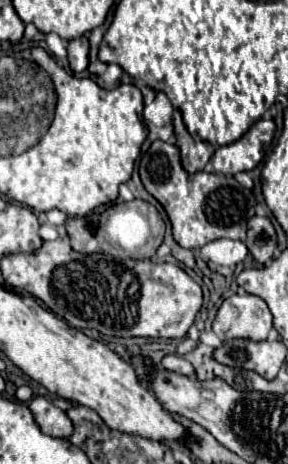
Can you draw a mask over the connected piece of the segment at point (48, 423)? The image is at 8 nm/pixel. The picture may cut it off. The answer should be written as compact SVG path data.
M34 396L28 402L28 408L32 410L32 414L44 434L54 436L54 438L70 438L70 434L72 434L70 418L66 416L66 412L62 412L60 408L50 404L44 396Z

